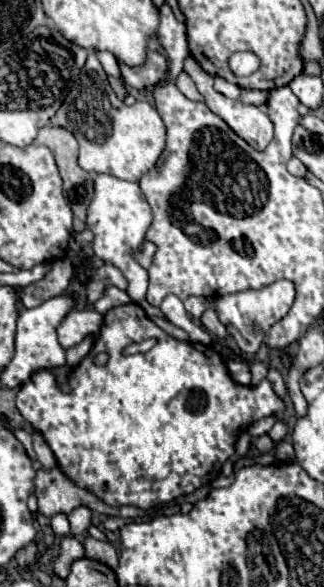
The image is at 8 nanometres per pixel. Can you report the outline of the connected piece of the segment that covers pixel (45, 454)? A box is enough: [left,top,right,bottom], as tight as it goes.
[33,431,57,469]

